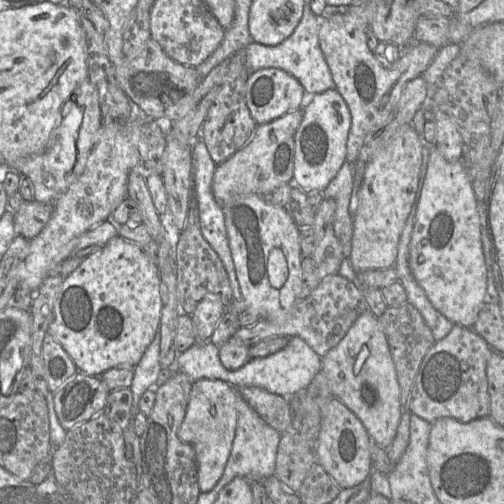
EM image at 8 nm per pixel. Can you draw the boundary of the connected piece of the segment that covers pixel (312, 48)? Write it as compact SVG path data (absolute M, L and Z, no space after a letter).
M306 4L299 24L294 32L276 46L266 46L251 41L245 48L245 65L249 73L265 68L280 68L295 77L306 93L319 94L334 89L335 84L319 45L320 17L316 16L310 4Z

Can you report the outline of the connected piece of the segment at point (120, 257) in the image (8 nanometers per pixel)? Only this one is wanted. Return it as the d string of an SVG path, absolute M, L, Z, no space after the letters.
M120 235L87 255L80 265L64 278L54 303L48 331L75 363L78 371L100 376L114 367L134 368L159 329L162 301L157 266L136 244Z

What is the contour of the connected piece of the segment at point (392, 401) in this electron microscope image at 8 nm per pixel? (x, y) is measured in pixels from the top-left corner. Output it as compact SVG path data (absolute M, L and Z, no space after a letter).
M371 311L364 312L341 341L322 357L333 397L341 400L363 423L372 440L388 449L403 413L395 365L383 328Z

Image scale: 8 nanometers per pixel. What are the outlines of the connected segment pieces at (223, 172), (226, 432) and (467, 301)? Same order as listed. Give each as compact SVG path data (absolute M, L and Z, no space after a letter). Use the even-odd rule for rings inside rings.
M299 109L257 126L244 147L217 165L212 180L212 192L221 207L240 195L265 196L282 184L294 183L295 133L302 119L303 109Z
M204 378L193 382L178 437L195 450L201 492L212 490L223 475L236 432L237 395L236 388L219 379Z
M431 146L409 237L411 272L432 305L452 323L473 328L485 303L487 269L481 243L480 205L462 162L446 160Z

